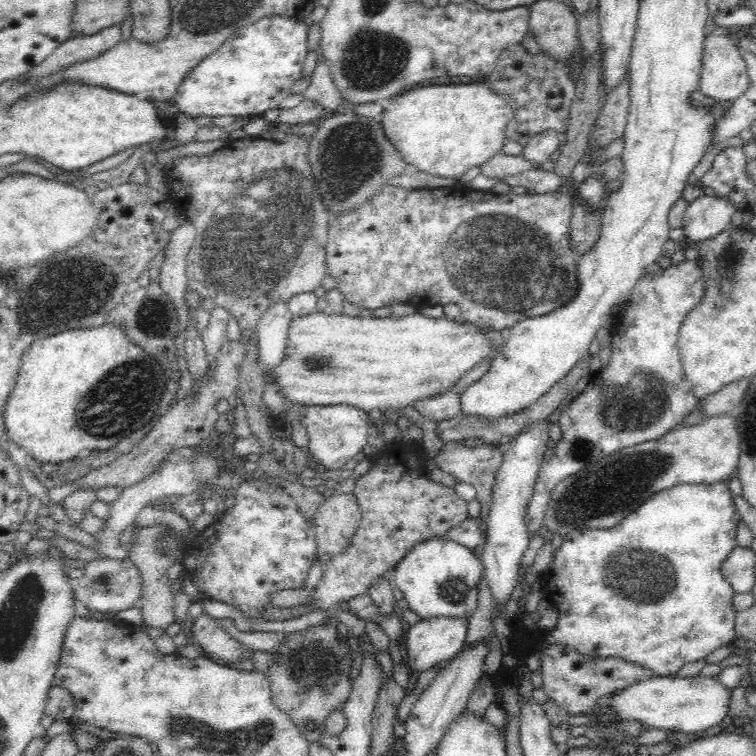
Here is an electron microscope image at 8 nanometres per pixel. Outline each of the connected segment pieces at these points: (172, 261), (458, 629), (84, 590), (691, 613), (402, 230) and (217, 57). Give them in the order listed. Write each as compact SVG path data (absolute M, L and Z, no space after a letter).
M186 218L180 222L179 226L170 233L170 241L168 246L163 252L163 260L158 264L159 276L156 282L162 288L162 291L174 301L176 309L184 310L185 303L184 297L187 290L187 271L186 271L186 258L190 248L195 244L196 229L195 226Z
M438 617L410 625L402 640L402 647L406 649L406 663L403 666L408 674L416 675L416 672L430 670L434 665L445 664L451 660L464 642L467 626L468 619L450 617Z
M97 558L82 568L83 575L73 583L73 594L87 609L117 613L134 607L140 596L140 573L134 563L126 559Z
M726 481L712 484L679 484L661 490L647 498L636 507L634 512L627 514L628 518L623 518L620 524L616 524L613 528L582 530L576 533L572 532L564 537L560 549L553 558L554 562L551 562L552 566L542 577L542 590L545 592L545 597L552 602L558 611L556 626L551 631L544 632L545 642L567 644L568 648L575 648L582 654L591 654L600 658L623 658L644 668L649 668L662 677L677 675L689 663L705 659L708 654L721 646L733 644L736 637L736 631L734 631L736 612L732 607L731 599L734 591L724 576L720 574L720 564L736 547L739 517L736 514L732 496Z
M386 185L382 190L379 190L379 193L376 193L374 197L370 200L367 200L363 205L359 206L359 209L353 210L351 213L346 213L345 215L338 215L337 217L332 217L329 219L329 227L327 232L327 246L325 247L326 253L326 263L327 263L327 274L330 277L333 277L336 280L337 290L344 296L344 299L351 303L352 305L358 307L359 309L371 309L374 311L374 308L381 308L387 305L393 304L395 301L401 303L416 302L416 304L424 304L424 306L435 306L435 305L448 305L454 304L460 307L461 319L465 320L476 327L490 329L492 331L500 331L505 328L511 328L515 326L518 322L522 320L546 315L550 312L553 312L556 308L561 308L565 306L568 300L572 299L577 294L577 269L576 269L576 260L577 256L573 253L570 248L570 218L572 216L572 198L569 195L560 194L560 192L546 193L546 194L536 194L534 195L518 195L512 191L508 191L504 194L492 193L491 191L482 191L482 190L472 190L468 189L467 185L452 185L451 187L443 188L433 188L433 189L417 189L417 190L405 190L398 186Z
M264 17L260 21L255 22L254 24L245 26L241 28L235 35L232 35L232 38L228 40L224 46L220 46L220 50L216 51L214 54L207 56L203 61L199 62L199 65L196 66L194 70L184 80L179 84L178 90L176 91L175 96L172 98L172 101L175 102L177 107L191 117L197 116L248 116L250 114L262 114L265 110L270 110L270 108L278 108L280 102L284 100L290 93L290 88L296 80L301 78L302 66L304 66L304 60L307 57L307 32L304 21L296 22L294 17Z

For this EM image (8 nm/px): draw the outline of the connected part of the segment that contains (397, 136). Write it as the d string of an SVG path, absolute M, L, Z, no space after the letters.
M484 84L416 86L396 96L379 118L386 136L410 165L432 176L461 179L469 168L502 152L513 108Z

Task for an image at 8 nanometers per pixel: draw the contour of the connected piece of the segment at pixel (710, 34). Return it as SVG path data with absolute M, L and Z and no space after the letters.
M714 27L707 30L707 37L703 45L702 70L700 70L699 90L712 98L716 104L727 106L742 96L748 88L748 75L746 74L746 61L741 56L738 42L735 44L726 32L740 35L735 30L728 30L726 27Z

